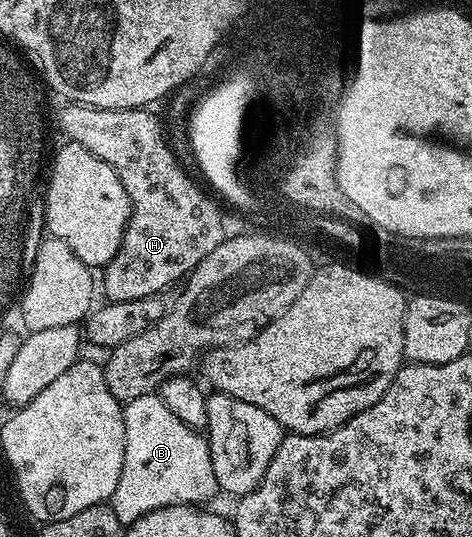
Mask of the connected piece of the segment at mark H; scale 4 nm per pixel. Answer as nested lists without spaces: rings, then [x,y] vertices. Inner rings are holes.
[[[74,103],[64,106],[59,125],[68,133],[66,136],[117,171],[131,204],[121,247],[102,270],[102,292],[104,289],[111,301],[162,294],[174,281],[182,282],[209,251],[224,241],[223,217],[218,207],[179,166],[180,158],[171,146],[164,122],[159,122],[150,108],[98,109]]]

